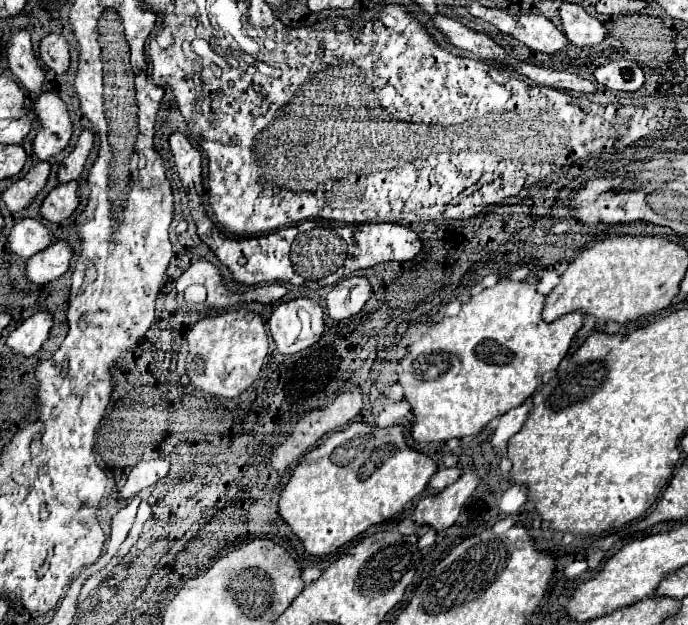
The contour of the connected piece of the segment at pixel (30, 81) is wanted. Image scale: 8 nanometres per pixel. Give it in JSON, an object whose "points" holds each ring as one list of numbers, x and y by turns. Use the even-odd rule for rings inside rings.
{"points":[[22,29,10,35,8,43,8,65,14,77,26,87,30,93,40,93,44,85,44,69,36,61,32,43,30,43,30,31]]}

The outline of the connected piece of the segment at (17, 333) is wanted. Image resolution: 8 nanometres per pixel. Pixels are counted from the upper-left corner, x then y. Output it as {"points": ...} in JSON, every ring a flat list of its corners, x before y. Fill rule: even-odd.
{"points":[[40,311,28,317,20,327,16,327,8,339,6,345,12,347,16,353,24,353,24,357,34,355,42,343,48,339,48,333,52,329,52,313]]}

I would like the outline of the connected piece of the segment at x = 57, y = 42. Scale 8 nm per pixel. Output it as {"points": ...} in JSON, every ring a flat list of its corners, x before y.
{"points":[[46,35,40,41,40,61,46,69,66,73,70,67,70,43,62,35]]}

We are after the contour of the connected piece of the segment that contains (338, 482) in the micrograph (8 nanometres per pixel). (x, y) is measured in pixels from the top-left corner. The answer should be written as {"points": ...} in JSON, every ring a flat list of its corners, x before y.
{"points":[[350,423,298,461,280,495,278,515,302,541,308,555,330,555,370,525,400,513,408,501,424,493,434,473,436,463,406,445,402,427,378,429,376,425]]}

